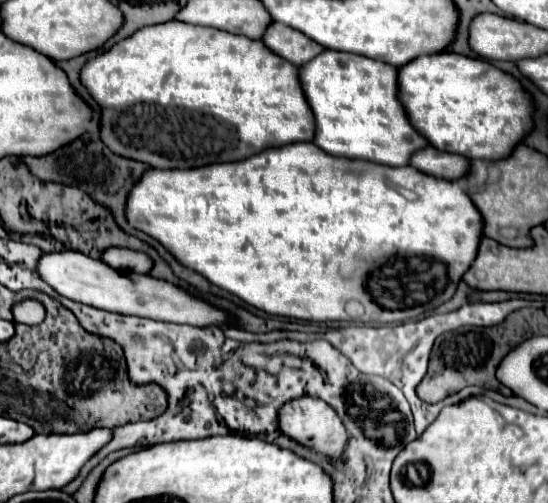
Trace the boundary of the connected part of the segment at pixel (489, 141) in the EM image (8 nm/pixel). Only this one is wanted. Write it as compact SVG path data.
M456 53L422 55L398 67L398 101L416 133L432 147L468 159L502 159L532 129L532 101L520 83L484 59Z

